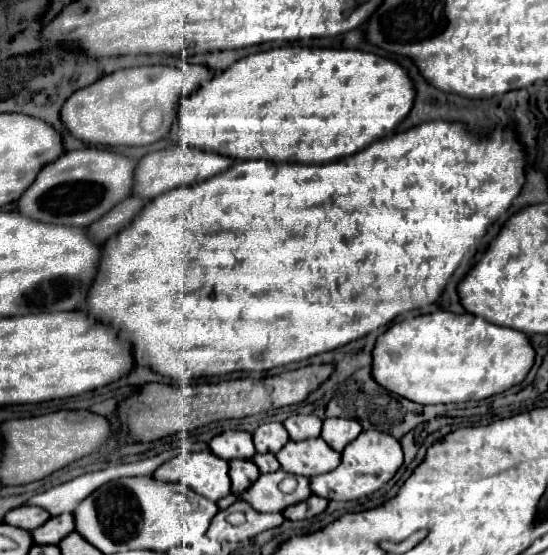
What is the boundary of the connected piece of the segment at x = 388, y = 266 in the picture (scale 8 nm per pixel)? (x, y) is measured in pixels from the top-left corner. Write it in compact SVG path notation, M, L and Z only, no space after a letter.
M433 120L433 122L425 122L421 126L415 126L407 132L401 132L401 134L391 134L391 136L385 136L377 142L373 142L371 146L367 146L365 150L357 152L357 154L351 154L351 156L345 156L341 158L339 162L329 162L329 164L311 164L311 166L305 166L305 164L271 164L271 162L265 162L265 160L251 160L251 162L235 162L227 172L221 172L213 178L207 178L195 186L183 186L183 188L175 188L175 190L169 190L157 198L153 198L151 202L147 202L143 206L143 210L131 220L131 226L127 226L127 232L119 232L117 236L111 236L105 244L103 244L103 250L101 250L101 264L99 264L99 274L97 274L97 280L93 282L93 288L89 290L89 296L85 298L85 304L81 304L77 310L85 312L85 314L91 314L95 320L111 326L119 336L121 340L125 340L125 344L129 346L133 358L137 364L141 366L147 366L151 368L153 372L157 374L163 374L163 376L169 376L173 380L179 380L181 384L187 384L191 378L201 378L201 376L223 376L223 374L229 374L229 372L235 372L235 370L247 370L247 372L263 372L263 370L271 370L275 366L285 366L285 364L291 364L291 362L301 362L305 358L311 358L315 354L321 354L321 352L327 352L327 350L335 350L339 346L345 346L357 338L363 338L367 336L369 332L377 330L379 326L385 326L389 322L393 322L393 318L397 318L399 314L403 312L411 312L411 310L419 310L423 306L429 306L437 300L437 296L441 294L441 290L445 288L445 284L449 282L449 276L453 276L453 272L459 268L459 264L463 266L467 258L471 258L475 254L475 246L479 244L479 240L487 234L487 230L491 230L491 224L509 208L511 200L517 196L519 192L519 186L523 182L523 166L525 166L525 154L523 154L523 148L521 144L517 142L515 134L511 128L505 128L505 130L497 130L493 134L493 138L487 138L487 140L477 140L475 136L469 136L465 126L463 124L449 124L449 122L441 122L441 120Z

